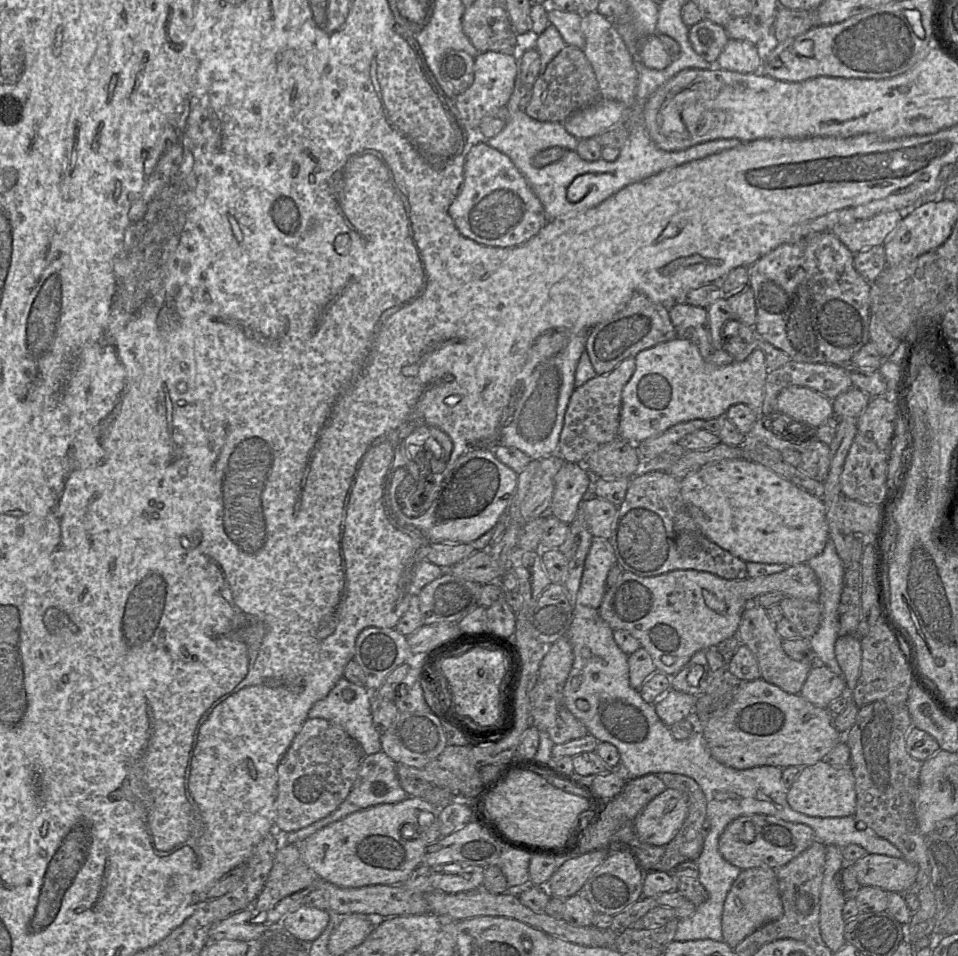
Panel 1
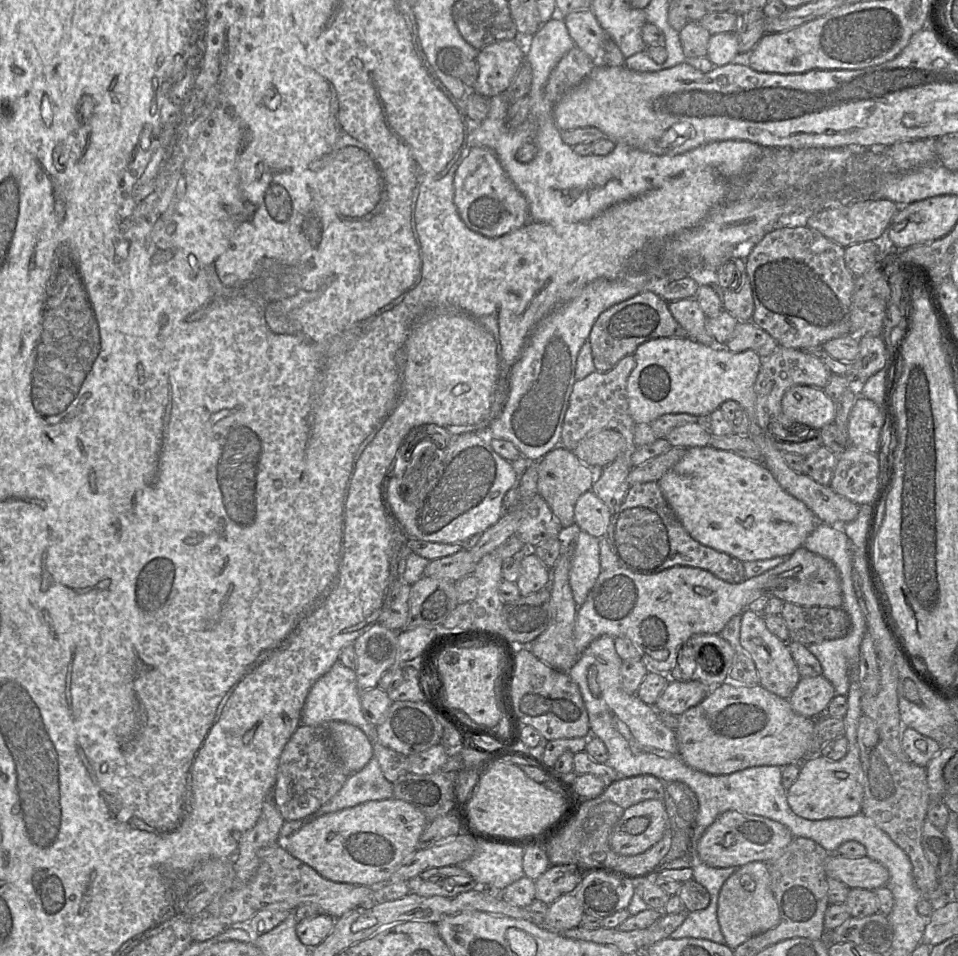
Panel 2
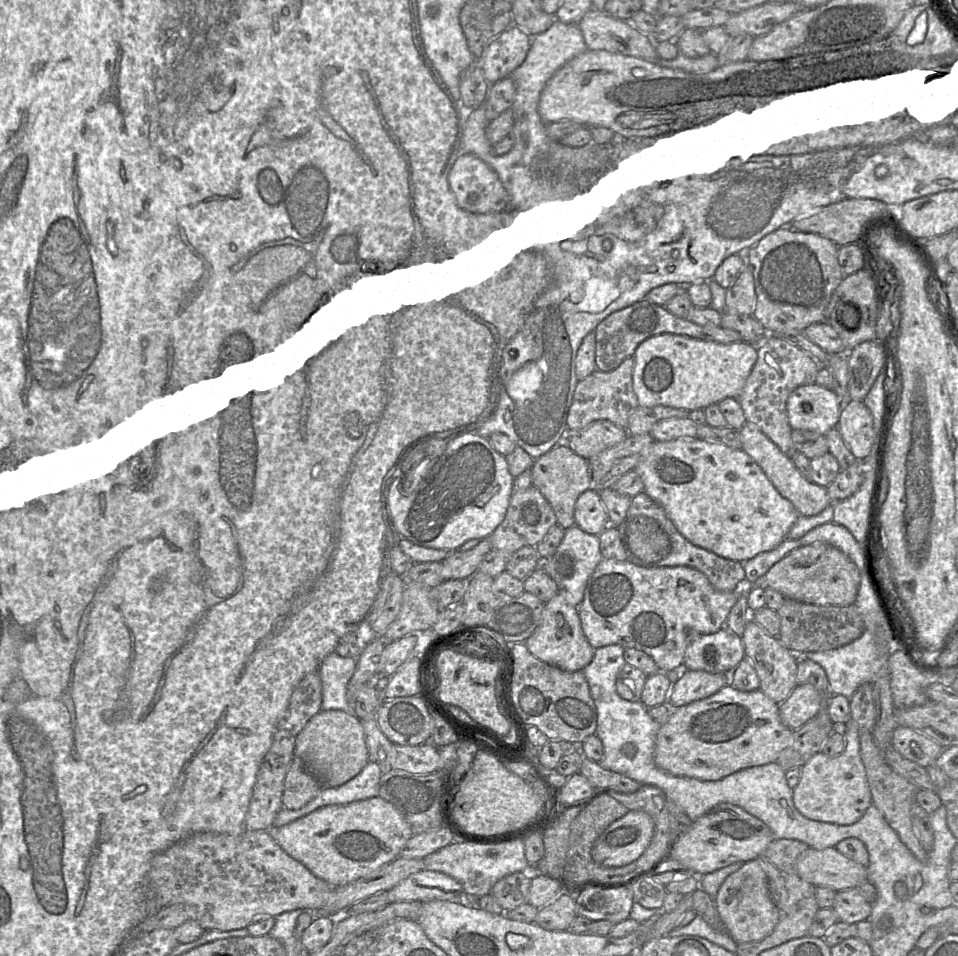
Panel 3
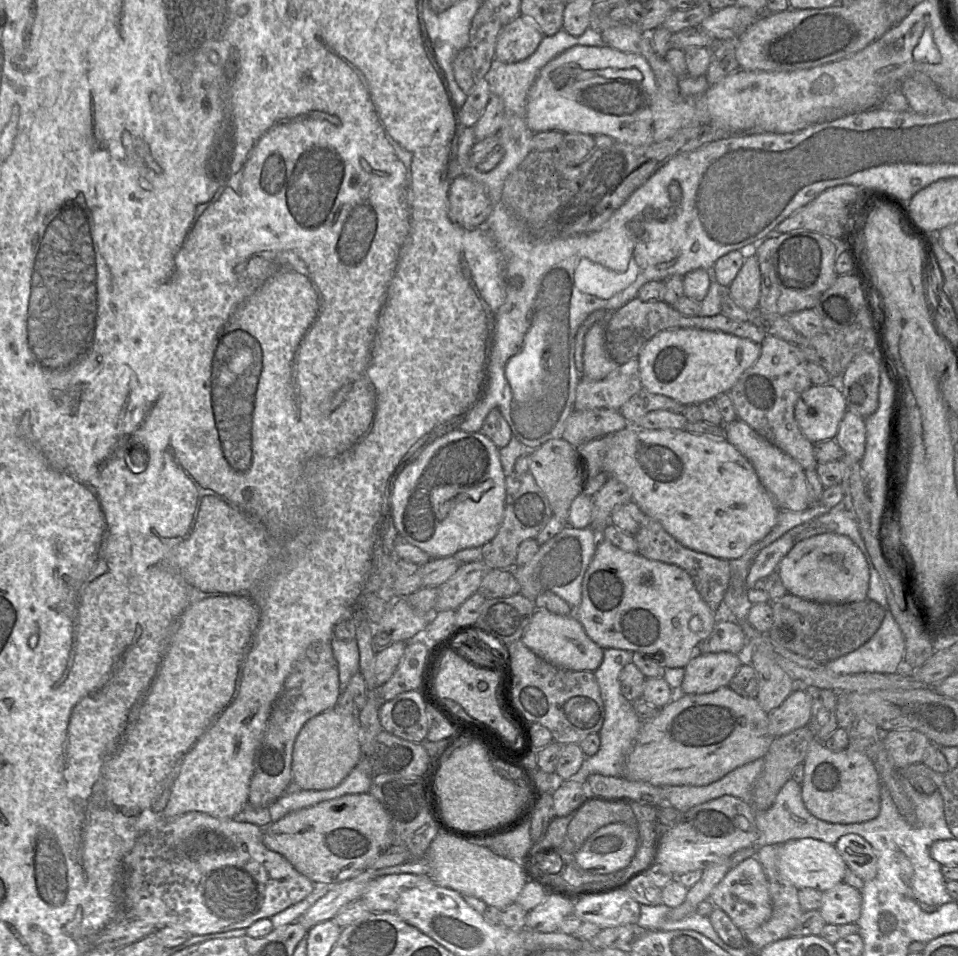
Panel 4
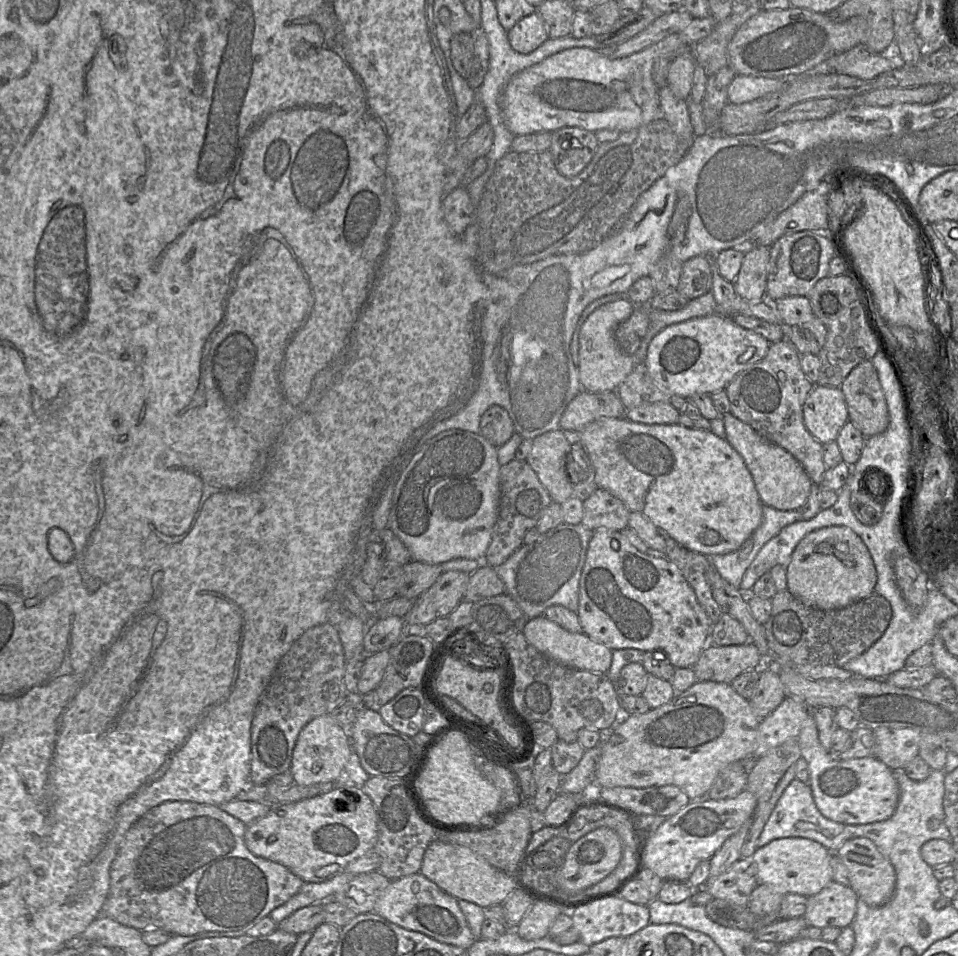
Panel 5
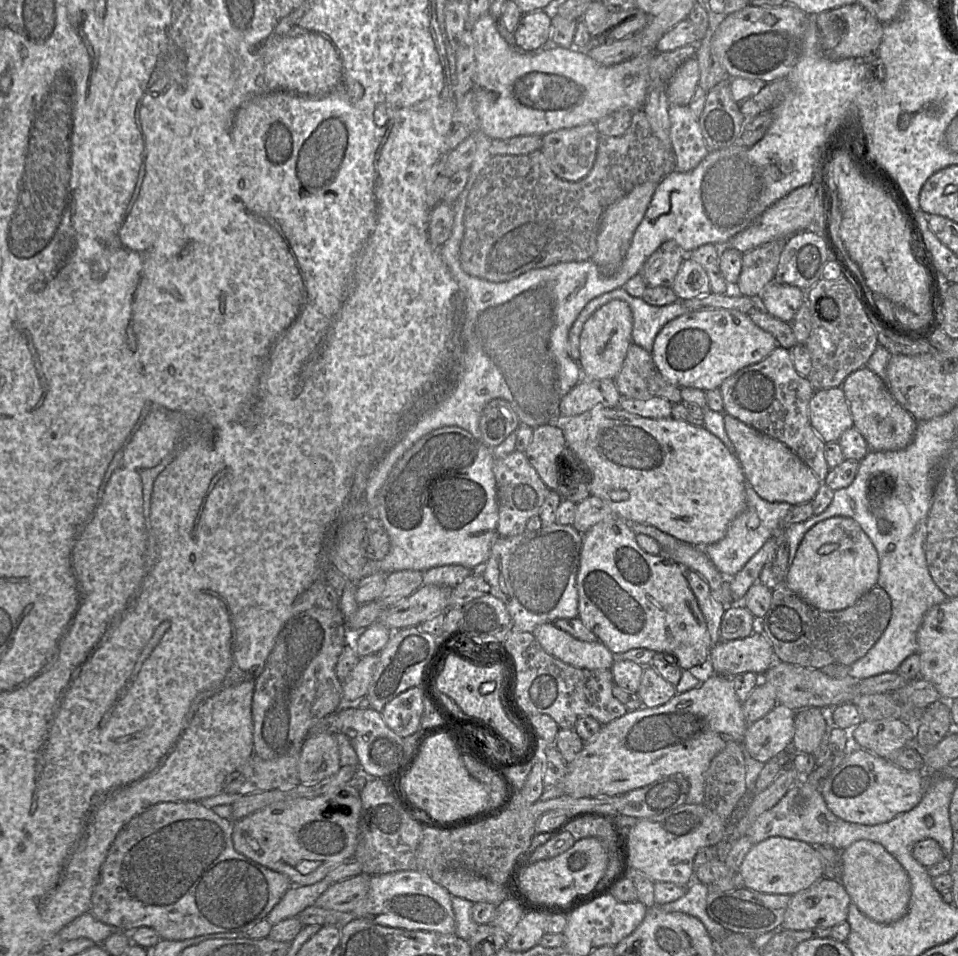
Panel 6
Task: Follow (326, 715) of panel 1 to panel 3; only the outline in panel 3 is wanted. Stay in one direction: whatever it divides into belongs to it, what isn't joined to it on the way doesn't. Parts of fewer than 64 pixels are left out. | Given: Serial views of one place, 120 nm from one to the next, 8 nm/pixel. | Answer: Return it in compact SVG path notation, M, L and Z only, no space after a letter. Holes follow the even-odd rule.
M335 651L323 659L318 668L322 684L321 710L342 710L355 715L348 700L347 687L356 669L356 659L342 657Z

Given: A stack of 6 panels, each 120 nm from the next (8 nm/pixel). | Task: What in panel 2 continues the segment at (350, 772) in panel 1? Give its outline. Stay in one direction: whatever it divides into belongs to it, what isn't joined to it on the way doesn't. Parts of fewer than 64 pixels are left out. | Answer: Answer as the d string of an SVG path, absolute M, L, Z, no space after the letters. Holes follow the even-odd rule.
M300 724L280 755L272 799L285 821L300 820L328 802L349 775L336 754L326 726Z

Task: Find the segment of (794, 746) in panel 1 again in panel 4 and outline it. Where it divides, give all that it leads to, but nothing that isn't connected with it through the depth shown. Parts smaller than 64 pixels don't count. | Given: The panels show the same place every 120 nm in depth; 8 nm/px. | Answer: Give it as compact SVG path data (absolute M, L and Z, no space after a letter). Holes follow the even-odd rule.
M728 686L705 694L676 693L655 718L643 721L624 764L624 778L656 787L709 785L734 769L763 758L774 739L768 731L768 713L760 707L756 698L740 696Z

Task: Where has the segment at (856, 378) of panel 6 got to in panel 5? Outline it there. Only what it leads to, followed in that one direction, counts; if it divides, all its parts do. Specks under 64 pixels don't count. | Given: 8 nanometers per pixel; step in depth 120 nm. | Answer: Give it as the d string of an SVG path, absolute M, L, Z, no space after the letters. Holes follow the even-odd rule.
M871 360L855 366L842 382L849 420L865 438L882 433L889 425L887 402Z

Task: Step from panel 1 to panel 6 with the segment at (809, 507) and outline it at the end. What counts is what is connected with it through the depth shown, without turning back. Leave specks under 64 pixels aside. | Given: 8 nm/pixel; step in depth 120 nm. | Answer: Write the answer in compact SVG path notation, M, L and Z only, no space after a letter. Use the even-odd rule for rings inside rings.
M595 407L577 416L562 418L561 430L563 431L567 447L575 454L588 473L590 495L597 496L604 500L616 516L628 523L648 524L673 536L680 542L695 547L705 547L722 540L731 522L743 512L746 507L747 481L737 456L732 454L726 445L704 426L691 425L687 422L676 420L673 417L662 419L644 418L628 413L620 407Z

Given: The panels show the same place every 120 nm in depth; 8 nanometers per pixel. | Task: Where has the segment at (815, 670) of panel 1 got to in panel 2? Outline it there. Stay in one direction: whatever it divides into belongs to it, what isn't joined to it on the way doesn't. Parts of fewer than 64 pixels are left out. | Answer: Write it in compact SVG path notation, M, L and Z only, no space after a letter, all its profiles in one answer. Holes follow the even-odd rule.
M823 676L800 679L788 698L791 708L800 716L816 719L823 716L836 696L833 685Z

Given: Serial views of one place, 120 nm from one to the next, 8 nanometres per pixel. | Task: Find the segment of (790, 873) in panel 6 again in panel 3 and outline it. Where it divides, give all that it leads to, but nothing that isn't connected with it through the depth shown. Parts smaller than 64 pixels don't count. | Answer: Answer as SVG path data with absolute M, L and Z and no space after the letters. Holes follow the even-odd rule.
M809 847L799 855L796 870L813 886L836 892L857 888L867 880L867 867L841 854L836 847L822 850Z

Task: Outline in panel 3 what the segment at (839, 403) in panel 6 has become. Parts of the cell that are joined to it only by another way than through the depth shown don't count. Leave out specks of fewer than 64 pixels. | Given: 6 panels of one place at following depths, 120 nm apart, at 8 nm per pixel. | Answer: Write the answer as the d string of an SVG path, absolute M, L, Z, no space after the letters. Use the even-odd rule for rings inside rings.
M815 383L799 386L787 400L787 415L793 430L826 435L839 421L837 395L833 389Z

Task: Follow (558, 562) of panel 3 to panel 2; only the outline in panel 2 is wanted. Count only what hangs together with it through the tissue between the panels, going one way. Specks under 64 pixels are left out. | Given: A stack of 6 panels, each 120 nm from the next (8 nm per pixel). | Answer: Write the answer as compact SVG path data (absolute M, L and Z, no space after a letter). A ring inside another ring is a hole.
M579 531L574 537L569 569L569 582L578 607L587 600L601 571L600 538Z

